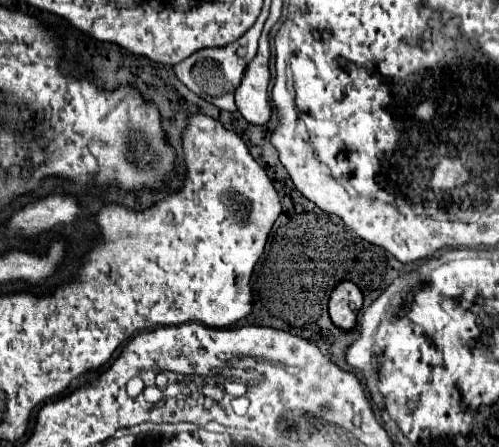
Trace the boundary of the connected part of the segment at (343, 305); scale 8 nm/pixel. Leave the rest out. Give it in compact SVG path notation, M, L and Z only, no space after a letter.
M350 281L340 283L330 297L330 317L332 323L342 331L352 331L356 327L358 311L362 309L362 293Z

